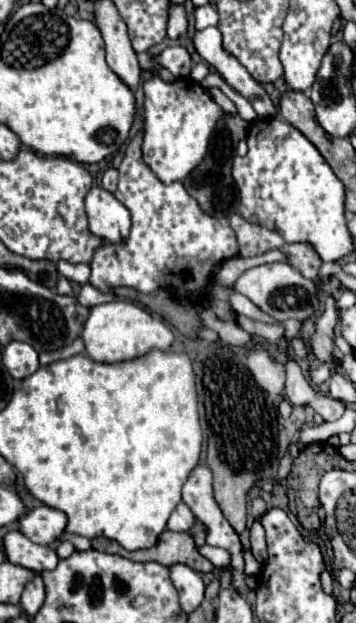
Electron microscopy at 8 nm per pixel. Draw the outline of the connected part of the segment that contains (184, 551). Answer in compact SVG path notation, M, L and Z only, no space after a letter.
M165 530L159 536L159 542L153 548L147 550L135 550L129 552L121 548L113 540L105 538L95 538L93 540L95 550L103 550L107 554L119 554L123 558L129 558L133 562L159 562L163 566L173 566L173 564L185 564L191 566L197 572L213 572L215 566L207 558L203 558L195 546L195 540L189 532L169 532Z

